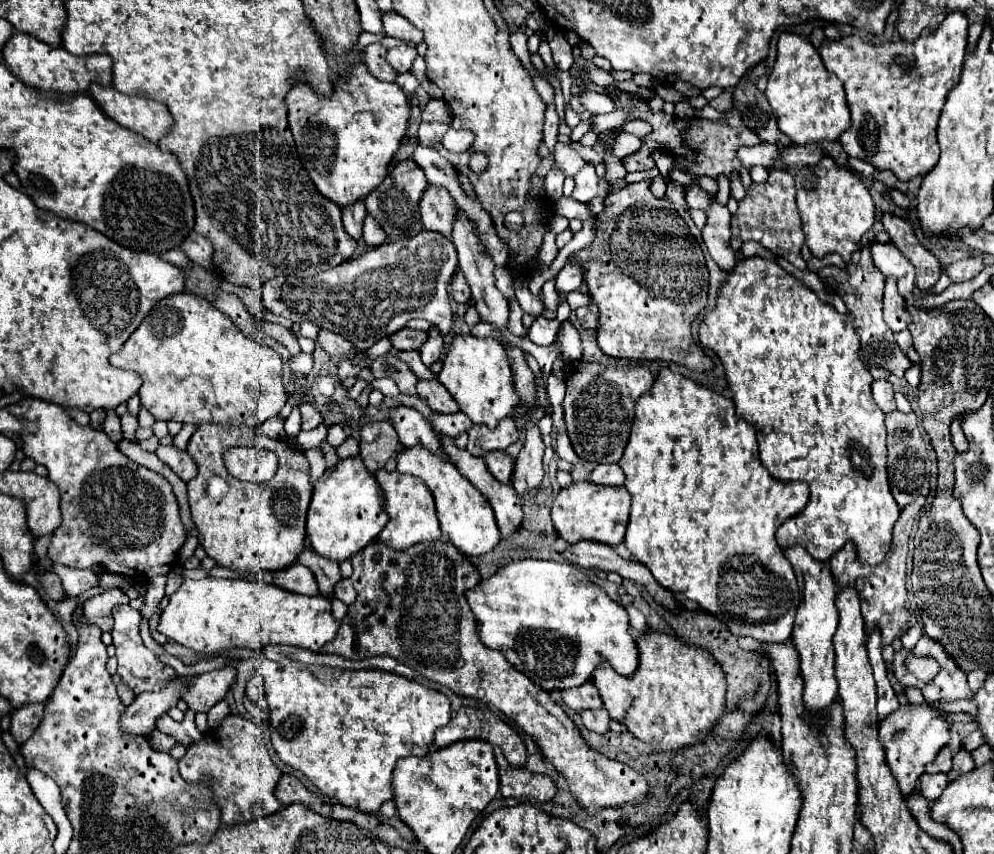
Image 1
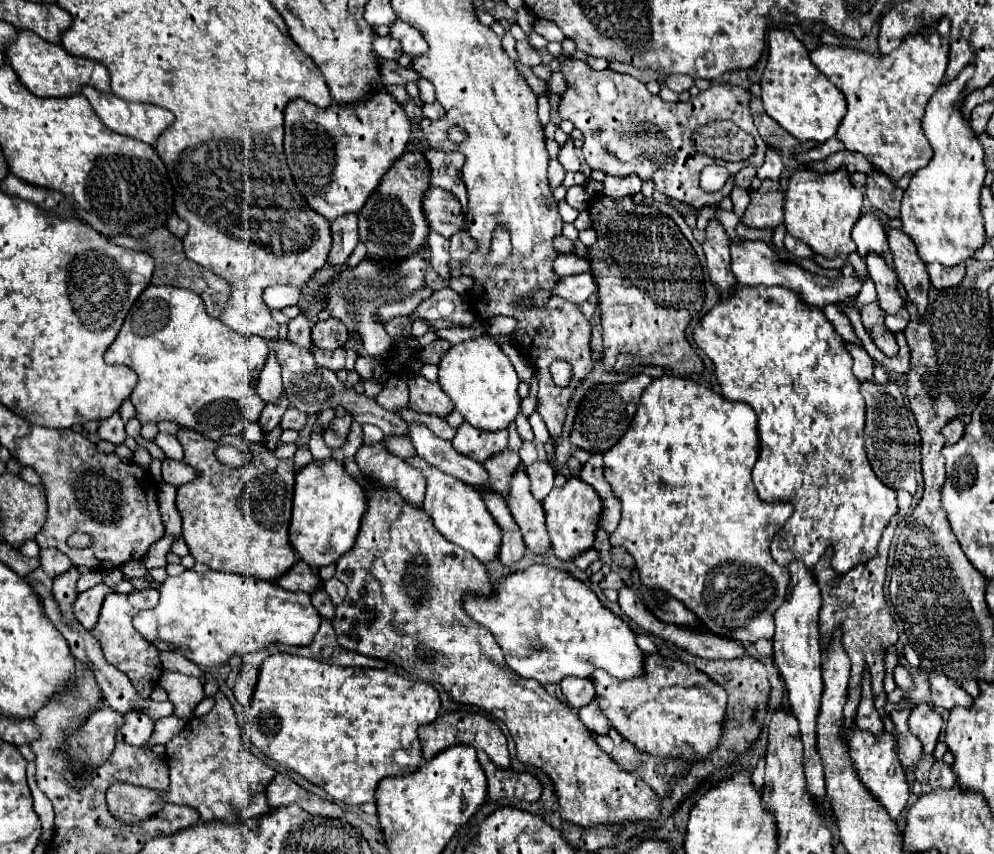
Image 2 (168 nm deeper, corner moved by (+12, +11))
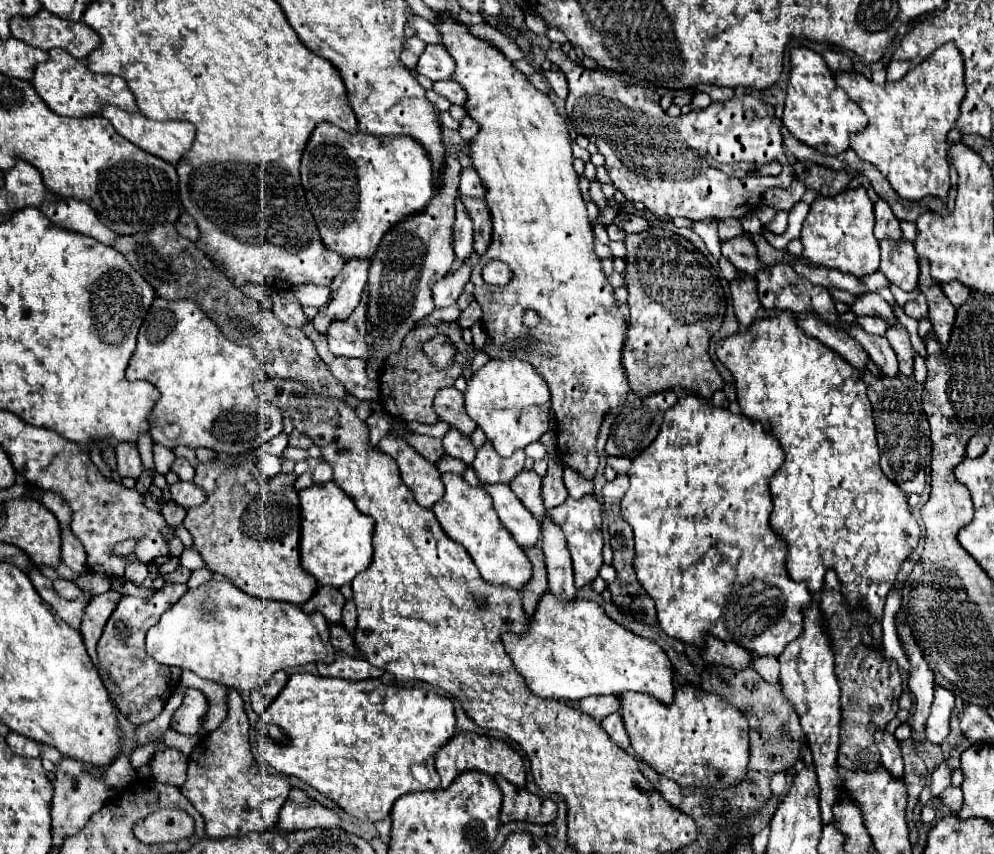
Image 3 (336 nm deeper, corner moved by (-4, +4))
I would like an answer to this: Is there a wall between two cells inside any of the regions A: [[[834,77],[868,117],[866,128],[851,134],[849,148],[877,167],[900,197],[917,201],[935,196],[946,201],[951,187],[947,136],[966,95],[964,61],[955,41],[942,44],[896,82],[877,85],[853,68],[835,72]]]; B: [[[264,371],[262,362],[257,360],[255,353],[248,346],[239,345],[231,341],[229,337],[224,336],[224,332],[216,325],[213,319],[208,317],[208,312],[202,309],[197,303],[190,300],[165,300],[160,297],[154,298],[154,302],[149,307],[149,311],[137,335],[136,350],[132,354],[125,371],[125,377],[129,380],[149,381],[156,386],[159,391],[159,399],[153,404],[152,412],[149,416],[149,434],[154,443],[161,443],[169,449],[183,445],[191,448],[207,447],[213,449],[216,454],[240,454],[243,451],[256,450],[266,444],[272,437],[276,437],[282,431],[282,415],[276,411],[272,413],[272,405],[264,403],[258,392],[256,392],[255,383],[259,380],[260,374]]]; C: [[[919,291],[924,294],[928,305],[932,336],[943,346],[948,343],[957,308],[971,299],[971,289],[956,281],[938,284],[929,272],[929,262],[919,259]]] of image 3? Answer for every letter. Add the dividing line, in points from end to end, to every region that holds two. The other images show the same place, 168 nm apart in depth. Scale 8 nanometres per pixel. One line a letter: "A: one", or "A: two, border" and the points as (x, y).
A: one
B: one
C: two, border (941, 284), (941, 290), (944, 295), (957, 307)

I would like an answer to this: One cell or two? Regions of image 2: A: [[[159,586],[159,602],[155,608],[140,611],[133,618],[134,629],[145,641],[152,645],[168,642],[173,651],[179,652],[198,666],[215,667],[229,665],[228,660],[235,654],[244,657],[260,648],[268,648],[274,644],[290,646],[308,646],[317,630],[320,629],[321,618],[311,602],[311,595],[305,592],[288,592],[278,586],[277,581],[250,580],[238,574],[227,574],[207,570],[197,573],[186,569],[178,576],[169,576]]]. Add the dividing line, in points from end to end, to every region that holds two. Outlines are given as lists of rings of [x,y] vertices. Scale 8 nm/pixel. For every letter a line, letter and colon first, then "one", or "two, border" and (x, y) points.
A: one

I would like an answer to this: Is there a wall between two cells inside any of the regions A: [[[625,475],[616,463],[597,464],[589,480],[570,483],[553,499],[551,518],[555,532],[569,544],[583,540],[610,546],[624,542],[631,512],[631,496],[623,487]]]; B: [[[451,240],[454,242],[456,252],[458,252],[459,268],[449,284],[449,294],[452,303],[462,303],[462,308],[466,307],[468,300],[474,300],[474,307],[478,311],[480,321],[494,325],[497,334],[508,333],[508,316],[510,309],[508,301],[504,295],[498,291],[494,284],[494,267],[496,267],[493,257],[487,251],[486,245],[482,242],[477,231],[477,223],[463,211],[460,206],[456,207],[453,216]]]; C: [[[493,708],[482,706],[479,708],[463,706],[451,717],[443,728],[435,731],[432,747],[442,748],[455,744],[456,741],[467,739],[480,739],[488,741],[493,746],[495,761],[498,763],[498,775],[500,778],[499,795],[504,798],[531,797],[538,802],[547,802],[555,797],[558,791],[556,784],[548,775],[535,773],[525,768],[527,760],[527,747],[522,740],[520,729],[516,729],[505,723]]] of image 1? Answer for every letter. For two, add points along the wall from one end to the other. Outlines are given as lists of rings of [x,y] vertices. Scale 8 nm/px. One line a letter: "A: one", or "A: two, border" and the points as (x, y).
A: two, border (589, 481), (605, 485), (622, 486)
B: two, border (459, 267), (468, 285), (471, 297)
C: two, border (493, 746), (496, 744), (503, 756), (514, 766), (524, 767)

